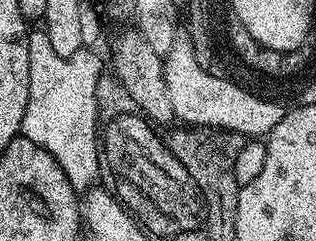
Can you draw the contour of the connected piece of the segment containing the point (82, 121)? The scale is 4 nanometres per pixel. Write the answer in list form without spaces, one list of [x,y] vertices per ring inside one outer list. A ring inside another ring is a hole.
[[[31,30],[28,41],[28,105],[24,113],[21,134],[36,141],[64,169],[64,177],[74,186],[74,190],[85,193],[99,182],[98,163],[100,167],[100,120],[98,118],[98,89],[103,82],[102,59],[94,51],[83,49],[72,53],[65,59],[52,49],[45,30]]]

